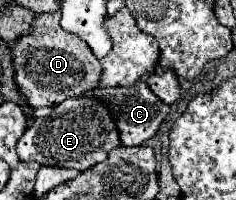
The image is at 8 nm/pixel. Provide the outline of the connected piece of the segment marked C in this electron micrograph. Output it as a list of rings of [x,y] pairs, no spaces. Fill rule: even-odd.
[[[137,82],[133,86],[127,86],[127,88],[107,88],[107,90],[95,90],[95,94],[99,98],[105,98],[107,104],[111,106],[111,112],[115,116],[115,122],[117,122],[117,128],[119,128],[119,134],[121,134],[121,144],[123,146],[139,146],[143,142],[147,142],[149,138],[153,138],[163,120],[167,118],[169,114],[169,106],[159,100],[145,82]]]

